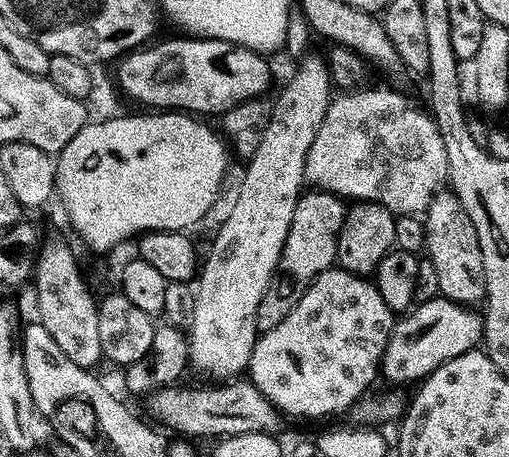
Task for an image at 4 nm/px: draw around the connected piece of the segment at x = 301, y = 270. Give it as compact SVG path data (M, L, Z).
M322 192L304 193L297 204L297 212L293 216L293 228L289 232L289 240L285 244L283 259L279 265L282 277L287 277L289 281L300 288L311 286L315 279L327 273L336 265L339 257L339 234L343 230L343 223L347 220L348 207L334 194L324 194Z

